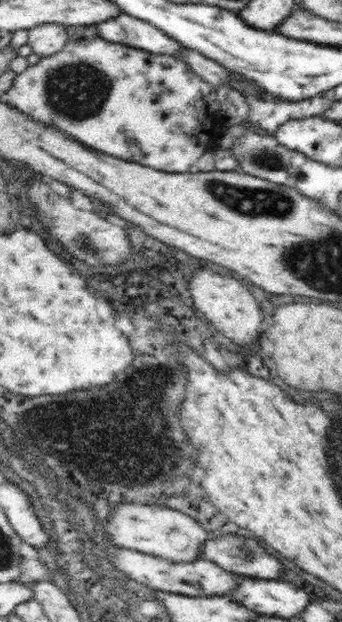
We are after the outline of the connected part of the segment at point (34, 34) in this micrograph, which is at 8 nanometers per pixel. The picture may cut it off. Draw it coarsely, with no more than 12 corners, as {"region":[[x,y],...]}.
{"region":[[61,24],[28,30],[32,53],[50,56],[63,49],[69,33]]}

